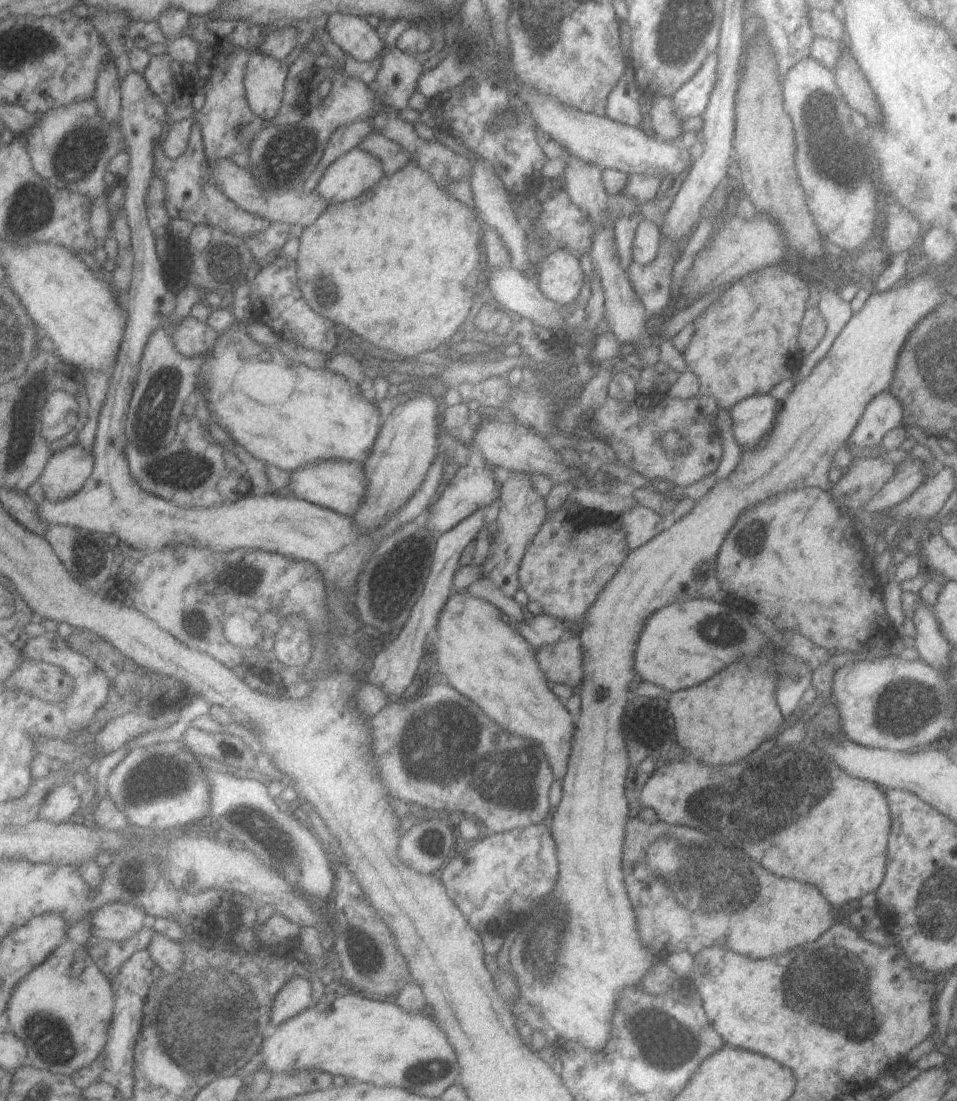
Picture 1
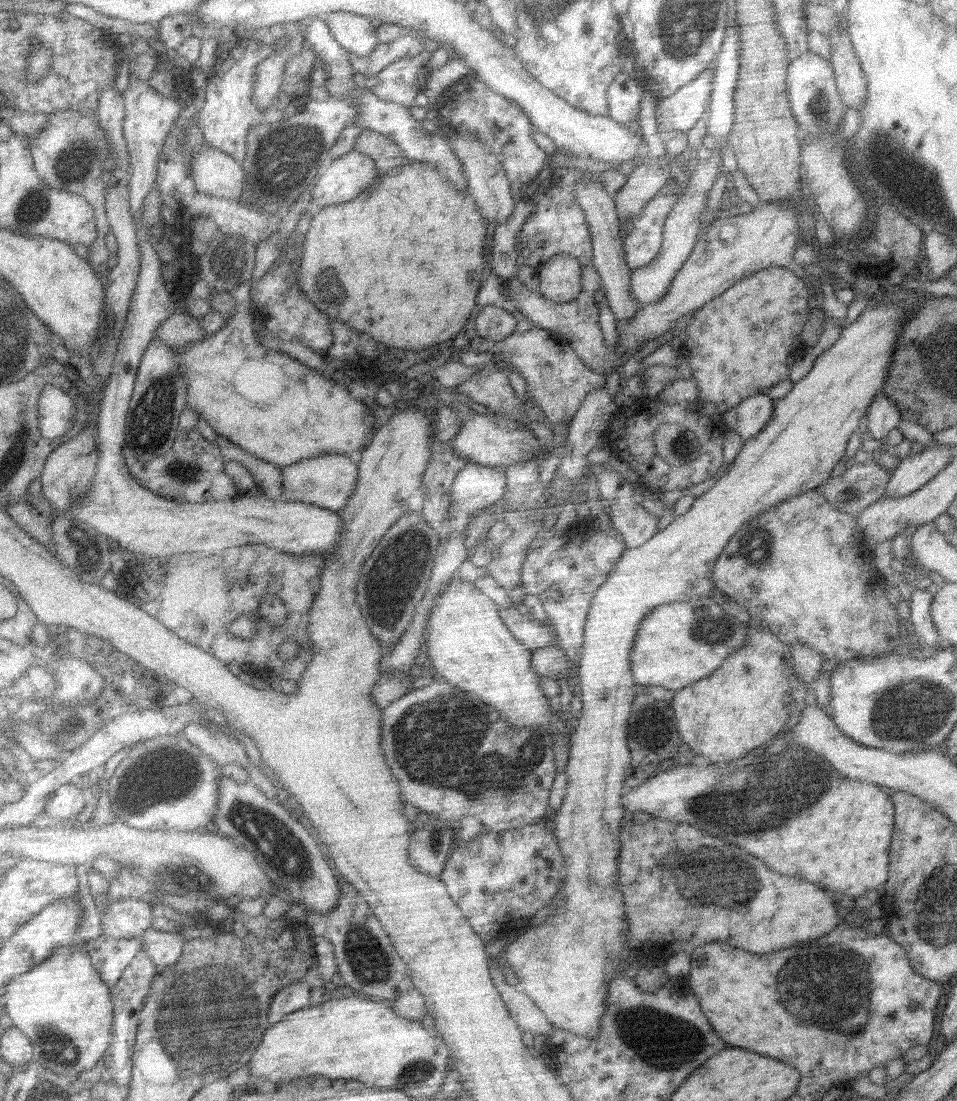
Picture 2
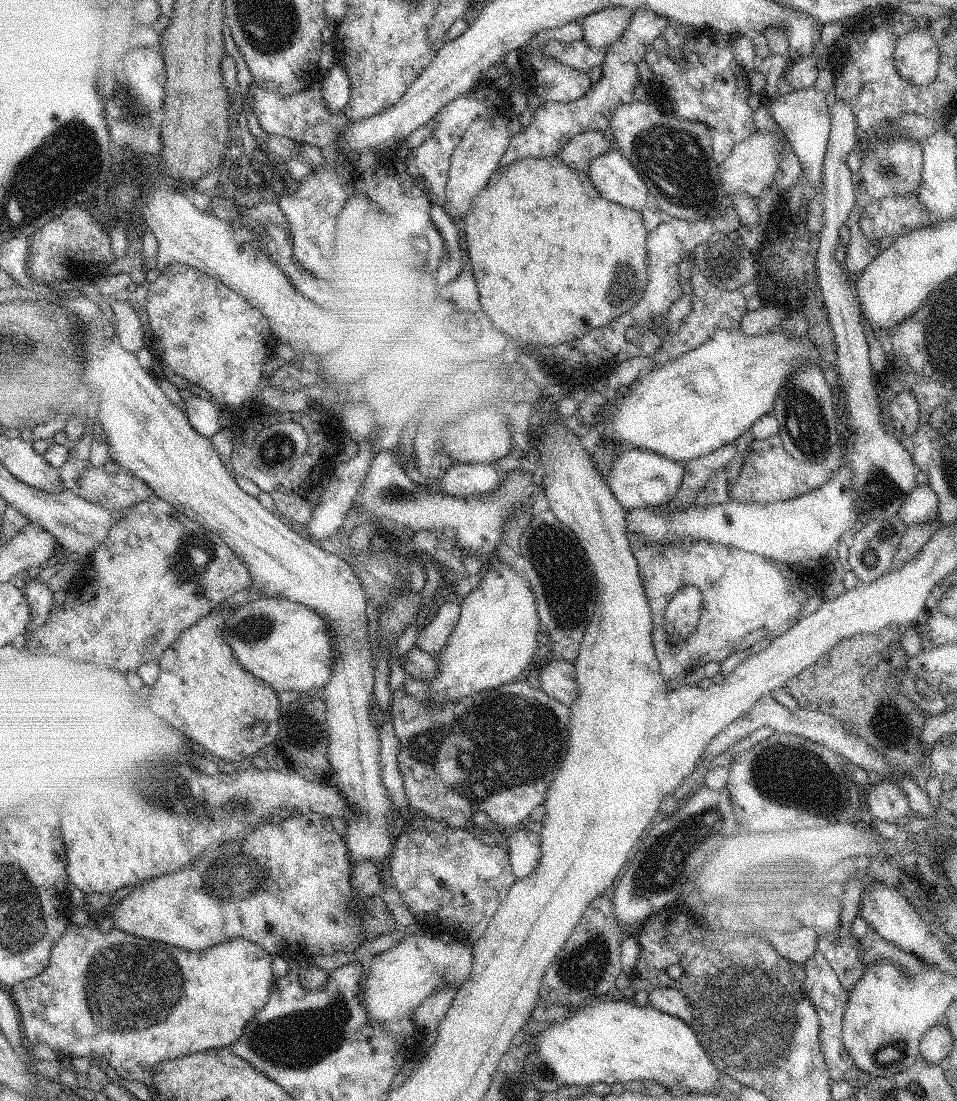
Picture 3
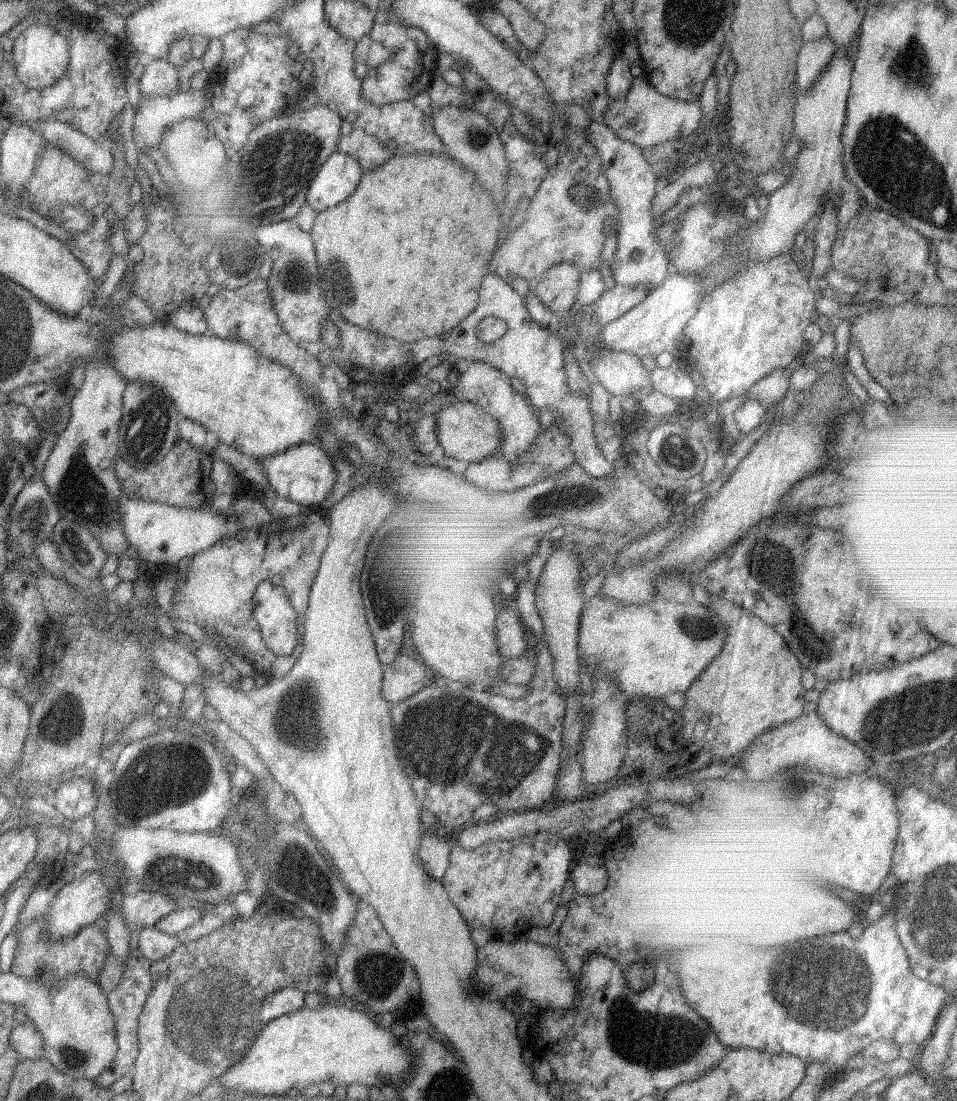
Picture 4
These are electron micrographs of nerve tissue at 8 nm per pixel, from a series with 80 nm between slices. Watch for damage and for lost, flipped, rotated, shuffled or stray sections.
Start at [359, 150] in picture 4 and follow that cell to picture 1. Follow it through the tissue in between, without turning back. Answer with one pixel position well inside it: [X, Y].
[392, 156]

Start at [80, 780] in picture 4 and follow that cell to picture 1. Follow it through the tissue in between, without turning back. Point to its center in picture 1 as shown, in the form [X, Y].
[61, 803]

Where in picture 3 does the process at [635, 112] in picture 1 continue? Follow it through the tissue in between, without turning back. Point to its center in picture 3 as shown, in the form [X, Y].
[335, 84]

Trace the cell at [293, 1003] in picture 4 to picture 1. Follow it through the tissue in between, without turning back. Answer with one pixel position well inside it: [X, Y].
[295, 996]

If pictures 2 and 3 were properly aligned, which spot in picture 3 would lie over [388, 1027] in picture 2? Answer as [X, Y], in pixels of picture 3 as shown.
[568, 1027]

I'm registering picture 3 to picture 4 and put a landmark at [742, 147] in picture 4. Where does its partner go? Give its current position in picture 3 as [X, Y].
[214, 147]

